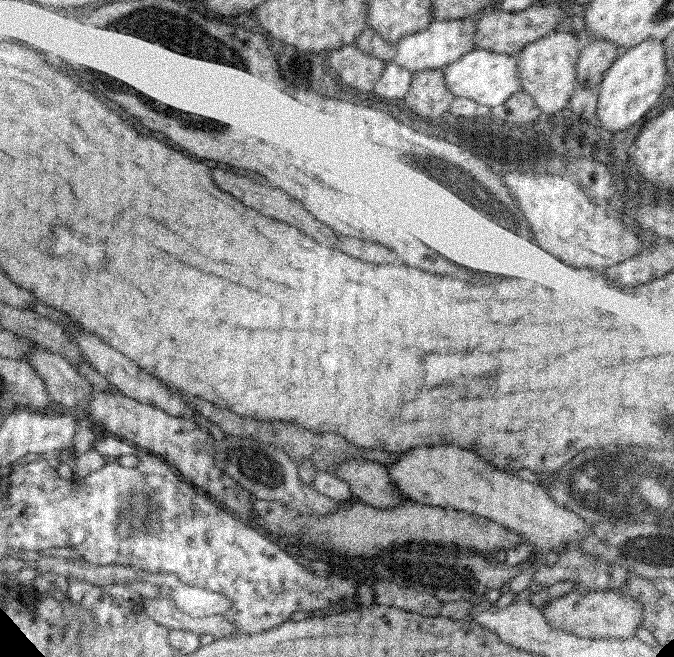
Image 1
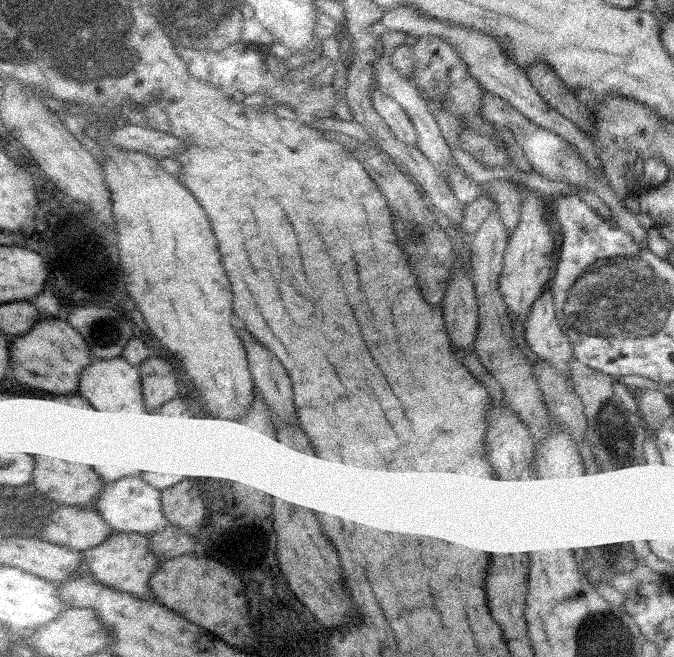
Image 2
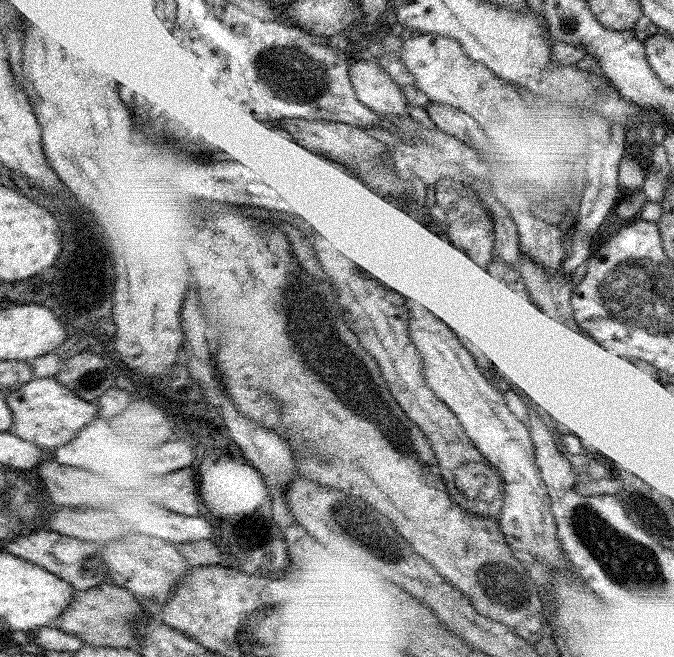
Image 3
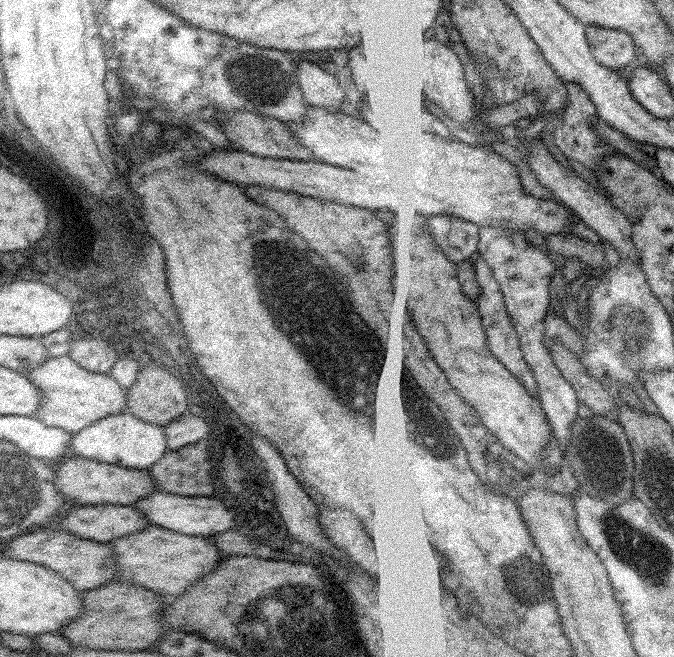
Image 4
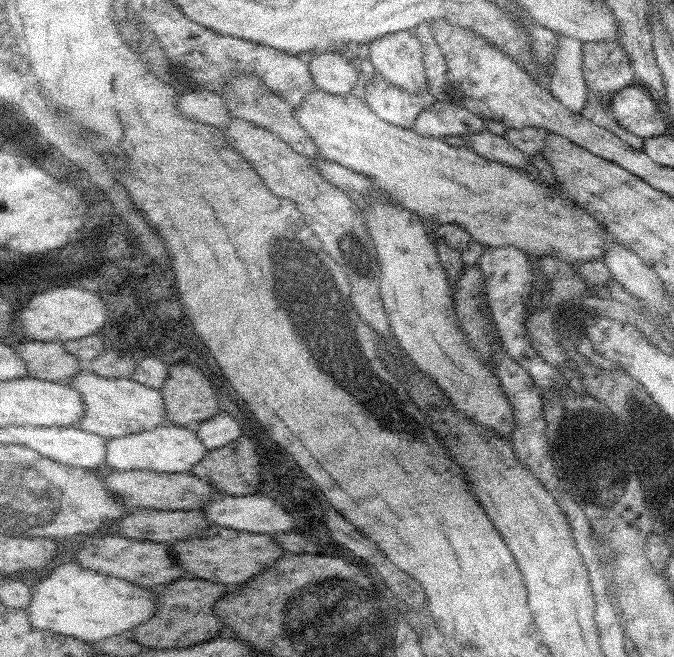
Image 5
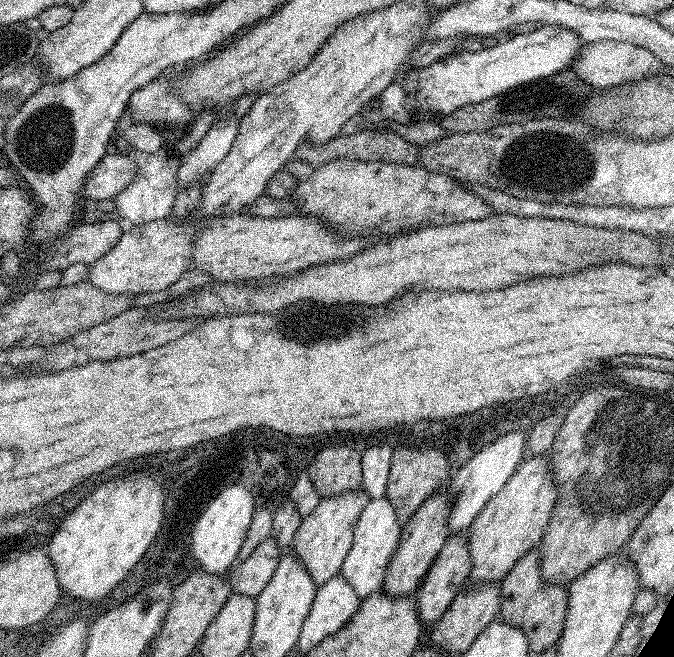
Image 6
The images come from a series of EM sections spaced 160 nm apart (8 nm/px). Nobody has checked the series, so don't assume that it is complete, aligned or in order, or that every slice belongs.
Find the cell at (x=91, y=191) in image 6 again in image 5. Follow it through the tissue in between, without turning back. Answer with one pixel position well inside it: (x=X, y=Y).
(x=398, y=58)

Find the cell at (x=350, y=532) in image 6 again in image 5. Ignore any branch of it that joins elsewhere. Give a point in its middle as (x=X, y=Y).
(x=115, y=409)

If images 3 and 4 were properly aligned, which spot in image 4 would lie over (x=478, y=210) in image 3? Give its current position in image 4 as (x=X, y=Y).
(x=457, y=231)

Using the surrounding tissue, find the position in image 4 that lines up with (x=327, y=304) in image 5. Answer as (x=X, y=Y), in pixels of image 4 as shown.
(x=321, y=306)

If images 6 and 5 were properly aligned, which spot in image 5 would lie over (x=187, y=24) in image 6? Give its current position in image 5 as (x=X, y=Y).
(x=549, y=69)

